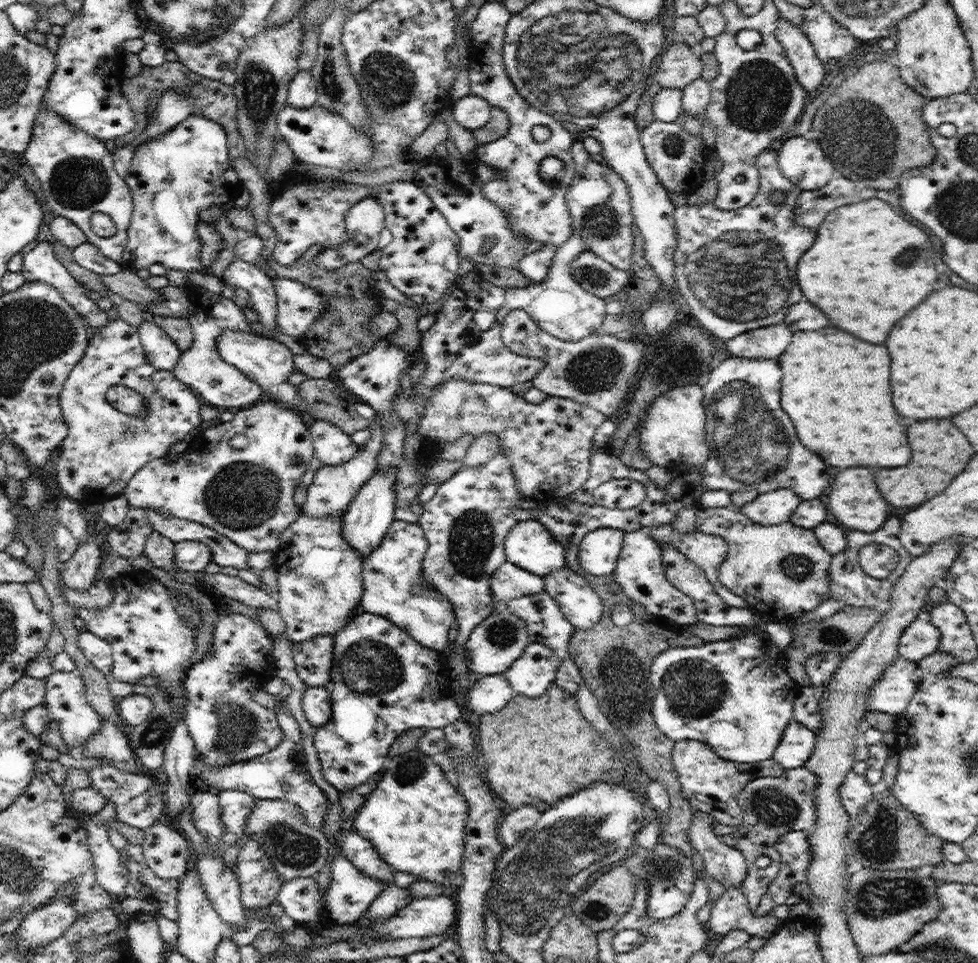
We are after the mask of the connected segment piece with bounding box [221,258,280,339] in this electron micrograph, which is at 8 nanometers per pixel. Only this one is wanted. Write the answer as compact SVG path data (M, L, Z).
M234 258L224 270L221 279L228 281L230 285L235 287L244 288L248 292L250 306L260 316L260 323L266 328L266 332L262 332L260 335L274 339L270 335L271 331L278 332L280 328L276 324L278 300L272 278L256 264L248 264L248 262Z

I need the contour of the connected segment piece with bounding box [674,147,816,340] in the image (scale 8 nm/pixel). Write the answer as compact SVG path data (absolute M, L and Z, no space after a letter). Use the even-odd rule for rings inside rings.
M771 147L762 149L762 153L755 157L754 165L756 165L758 174L760 174L759 187L757 195L746 206L736 210L722 210L716 207L713 202L702 204L701 207L685 204L674 209L674 222L676 222L676 232L678 234L678 243L676 243L676 251L674 251L674 278L676 278L676 284L678 284L678 295L682 294L682 296L686 298L686 304L688 304L692 316L696 316L696 320L702 324L702 328L710 330L710 334L714 332L720 340L730 340L730 338L734 338L746 331L782 323L782 320L785 320L784 316L786 316L786 312L788 312L790 306L796 304L796 302L800 302L800 298L802 298L800 286L798 286L798 282L796 282L796 264L798 264L800 256L802 256L802 254L814 244L814 240L816 240L816 232L814 232L814 230L808 230L808 228L802 226L802 223L796 221L794 208L796 208L798 198L803 190L782 174L777 164L777 152ZM774 191L782 191L782 193L784 193L784 200L782 200L782 202L778 202L778 204L772 202L772 193L774 193Z

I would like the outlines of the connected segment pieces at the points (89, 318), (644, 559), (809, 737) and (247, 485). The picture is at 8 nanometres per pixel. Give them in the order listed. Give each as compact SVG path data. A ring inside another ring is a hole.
M39 242L31 251L23 254L22 274L24 275L24 278L28 282L42 281L43 283L51 284L54 288L58 289L62 297L64 297L64 300L70 303L70 305L76 309L76 312L84 318L89 331L98 331L98 329L106 325L106 321L108 321L106 311L100 310L96 300L87 296L88 288L84 288L82 284L78 284L78 280L76 280L68 272L68 269L56 258L54 248L55 246L48 242Z
M649 527L632 532L626 532L622 540L622 550L618 557L613 574L620 584L622 592L636 604L640 604L646 612L664 616L681 625L691 625L698 622L698 614L694 608L694 600L681 590L678 590L667 578L663 570L662 549L650 536Z
M792 720L784 730L773 759L785 769L804 767L814 751L815 742L816 735L812 729L806 728L800 721Z
M264 397L251 407L235 413L230 422L196 433L192 444L178 455L176 461L170 461L166 456L144 464L130 479L122 495L136 508L155 509L158 513L206 525L249 553L274 552L280 545L282 532L301 513L293 496L301 486L304 472L314 460L315 448L307 418L281 402Z

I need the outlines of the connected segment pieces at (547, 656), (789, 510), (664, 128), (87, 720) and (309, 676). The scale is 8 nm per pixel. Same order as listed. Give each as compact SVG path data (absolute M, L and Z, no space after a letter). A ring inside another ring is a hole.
M528 643L522 656L503 675L512 683L515 694L539 697L555 682L560 658L540 643Z
M790 488L760 493L758 497L738 508L752 522L766 526L788 522L802 498Z
M655 119L641 130L640 138L648 165L663 186L672 192L689 194L705 182L705 167L710 151L703 139L692 134L676 122Z
M55 671L46 678L46 686L45 701L50 717L56 722L64 744L70 750L77 749L77 756L82 757L84 744L96 734L96 730L100 730L101 722L100 715L86 700L84 679L76 671Z
M319 634L305 642L293 642L292 648L298 676L308 687L331 687L330 665L334 658L333 636Z

